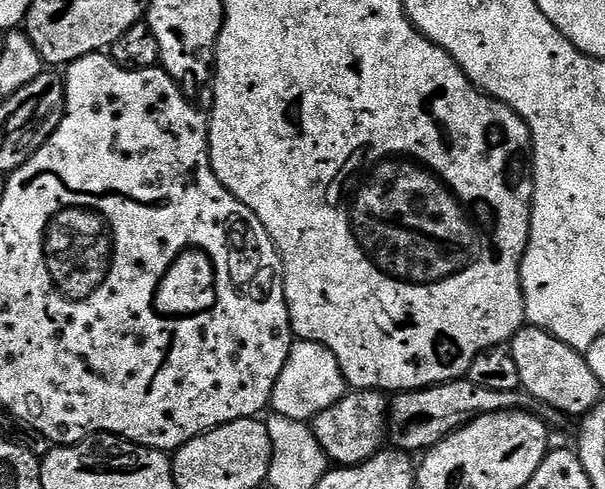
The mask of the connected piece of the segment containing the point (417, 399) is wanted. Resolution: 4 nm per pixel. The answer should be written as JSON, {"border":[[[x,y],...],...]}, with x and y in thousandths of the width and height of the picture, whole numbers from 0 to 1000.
{"border":[[[760,773],[739,777],[732,785],[717,785],[714,793],[691,793],[681,802],[658,804],[645,820],[640,838],[640,892],[655,918],[674,928],[698,926],[711,920],[732,902],[737,892],[747,892],[767,867],[802,847],[817,843],[841,843],[846,838],[878,838],[888,820],[860,798],[856,802],[830,802],[807,798],[803,789],[788,789],[788,781]]]}

